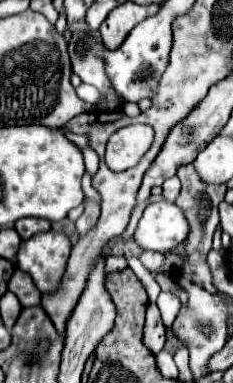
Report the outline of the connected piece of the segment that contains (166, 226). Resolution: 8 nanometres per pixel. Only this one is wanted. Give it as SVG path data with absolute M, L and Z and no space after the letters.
M166 200L148 204L134 232L136 242L144 250L154 250L162 254L182 244L186 236L188 236L188 222L182 210Z

